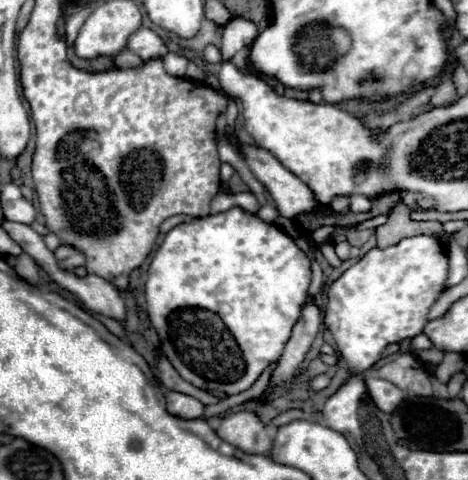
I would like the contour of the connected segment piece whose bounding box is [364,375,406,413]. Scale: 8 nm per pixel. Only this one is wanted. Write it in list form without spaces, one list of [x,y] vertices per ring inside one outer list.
[[[368,375],[364,379],[364,385],[368,389],[368,395],[372,397],[372,401],[376,403],[376,407],[384,413],[392,413],[396,411],[396,407],[404,401],[404,391],[400,391],[394,383],[390,381],[384,381],[380,377],[374,377],[374,375]]]

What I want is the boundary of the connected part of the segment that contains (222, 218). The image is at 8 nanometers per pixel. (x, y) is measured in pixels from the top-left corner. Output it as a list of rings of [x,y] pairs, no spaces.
[[[234,207],[226,213],[218,213],[218,215],[208,215],[208,217],[200,217],[194,223],[182,223],[178,227],[174,227],[172,231],[168,231],[164,243],[158,247],[156,255],[152,257],[150,269],[148,269],[148,281],[146,281],[146,303],[148,303],[148,317],[160,337],[160,347],[164,351],[164,355],[170,359],[170,363],[174,365],[174,369],[180,373],[182,379],[186,379],[188,383],[192,383],[198,389],[208,391],[210,395],[224,399],[236,393],[242,393],[246,389],[250,389],[256,379],[262,375],[262,371],[282,355],[284,345],[290,337],[290,331],[296,323],[296,319],[300,317],[300,309],[308,299],[308,287],[310,287],[310,277],[312,277],[312,269],[310,269],[310,259],[300,251],[300,247],[276,225],[264,223],[260,221],[256,215],[248,215],[242,209]]]

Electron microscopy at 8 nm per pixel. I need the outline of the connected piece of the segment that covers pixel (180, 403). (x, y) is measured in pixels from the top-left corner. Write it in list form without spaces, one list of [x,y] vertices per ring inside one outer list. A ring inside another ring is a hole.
[[[172,391],[172,393],[166,393],[166,409],[168,409],[168,413],[182,417],[182,419],[198,419],[198,417],[202,417],[204,405],[190,395]]]

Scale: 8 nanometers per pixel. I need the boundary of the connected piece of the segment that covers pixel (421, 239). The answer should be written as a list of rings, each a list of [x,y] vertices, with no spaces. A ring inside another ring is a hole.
[[[416,235],[402,239],[400,243],[386,249],[370,249],[358,263],[344,271],[328,287],[328,305],[324,311],[324,325],[332,333],[342,361],[352,371],[364,371],[376,361],[386,345],[412,339],[422,333],[426,325],[426,313],[442,293],[446,275],[448,275],[448,249],[426,235]]]

